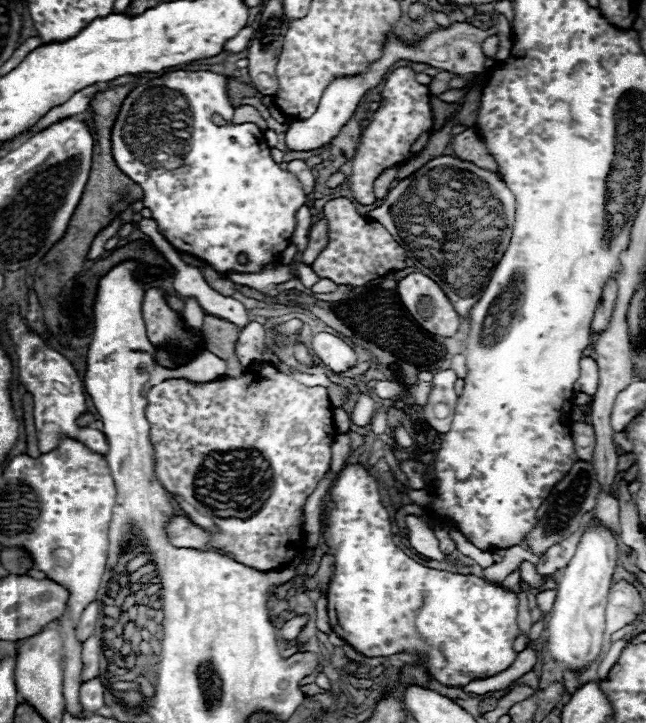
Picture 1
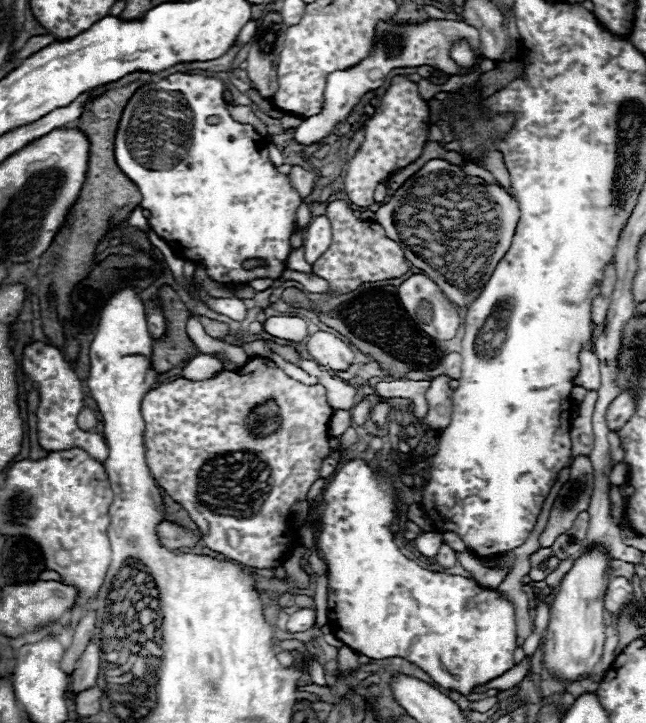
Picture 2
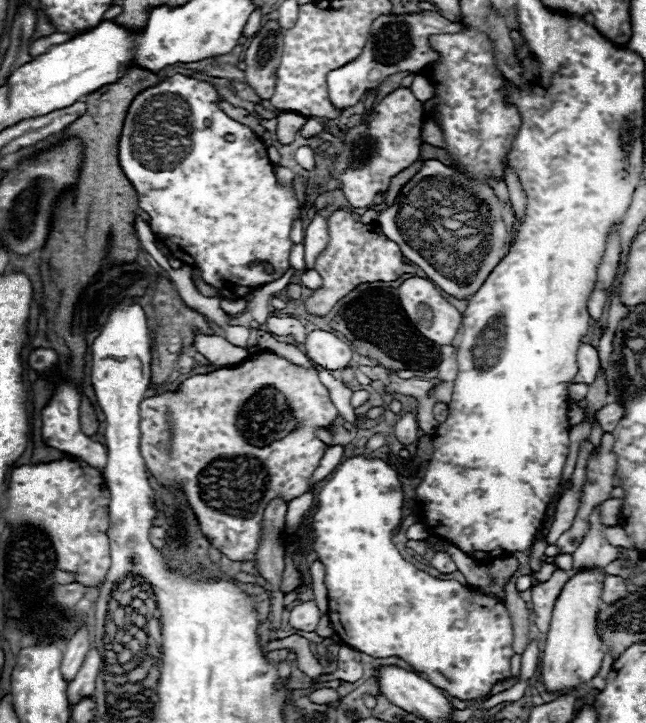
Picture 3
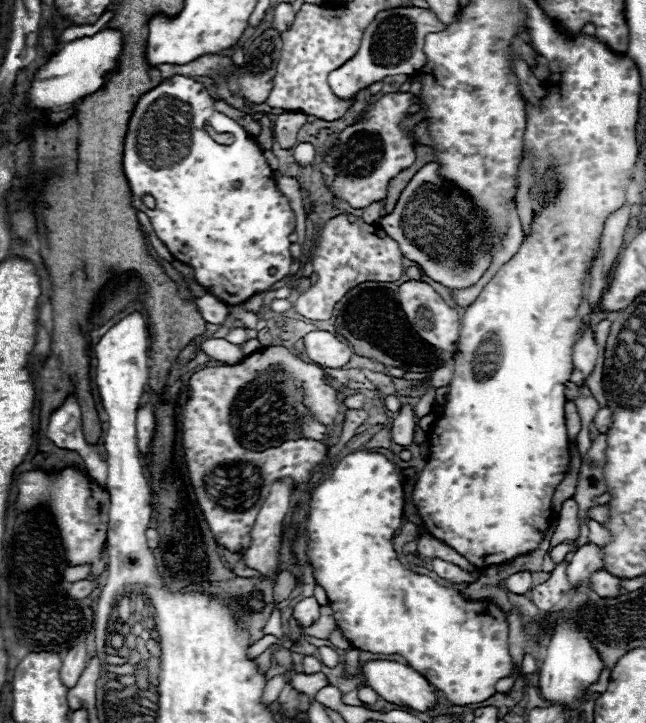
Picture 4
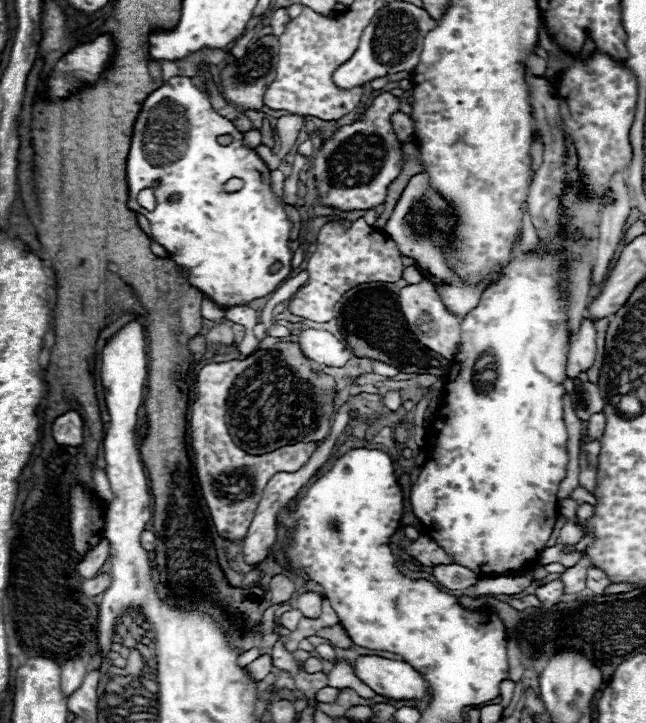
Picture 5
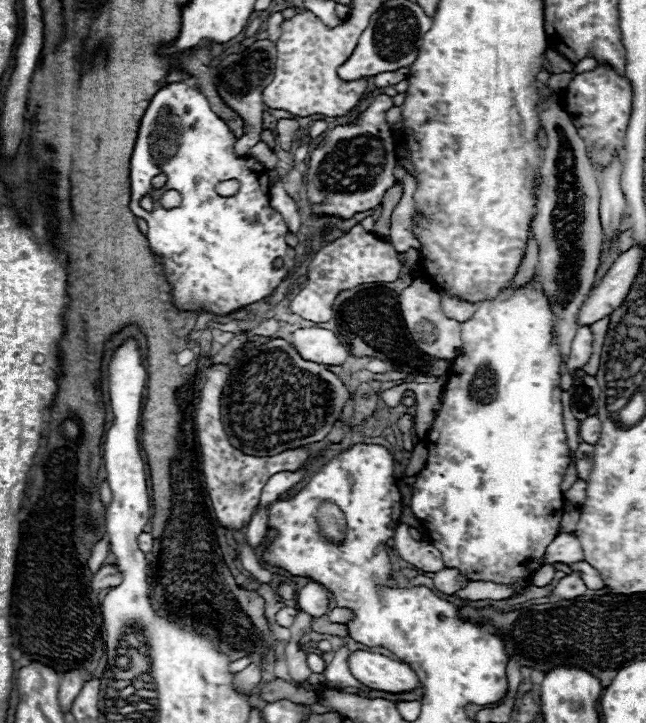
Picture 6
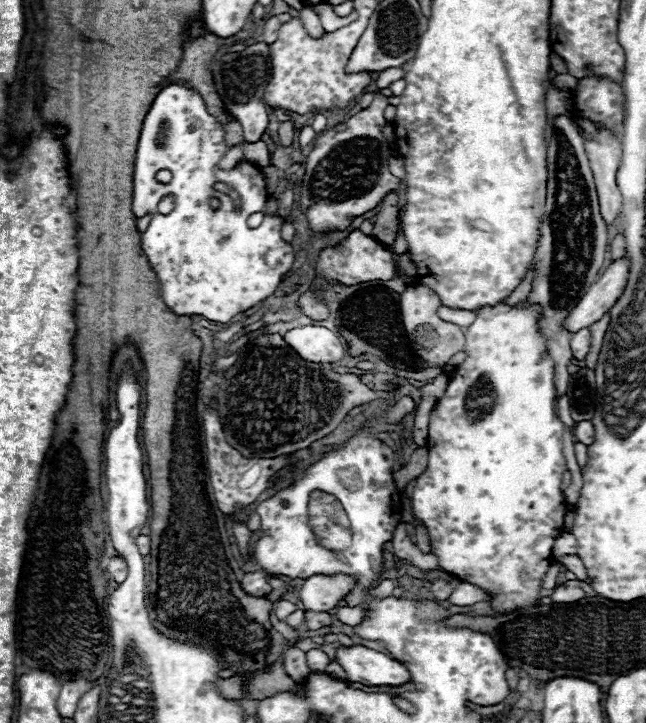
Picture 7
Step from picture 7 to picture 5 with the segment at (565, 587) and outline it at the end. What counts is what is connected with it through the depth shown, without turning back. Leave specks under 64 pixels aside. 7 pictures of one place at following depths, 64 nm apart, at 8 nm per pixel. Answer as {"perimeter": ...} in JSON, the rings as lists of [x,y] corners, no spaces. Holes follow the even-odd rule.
{"perimeter":[[[584,552],[584,556],[572,566],[568,568],[564,574],[562,574],[562,582],[564,582],[564,592],[566,594],[576,594],[580,590],[584,590],[584,584],[586,584],[586,572],[588,568],[594,568],[590,556]]]}

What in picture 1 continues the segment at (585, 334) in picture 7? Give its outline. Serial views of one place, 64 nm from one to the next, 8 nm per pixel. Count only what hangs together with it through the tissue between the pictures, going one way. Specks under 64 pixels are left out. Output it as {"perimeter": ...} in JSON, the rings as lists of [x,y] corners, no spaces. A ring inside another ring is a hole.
{"perimeter":[[[584,356],[580,360],[580,376],[574,382],[574,392],[584,392],[594,396],[598,388],[598,364],[594,358]]]}

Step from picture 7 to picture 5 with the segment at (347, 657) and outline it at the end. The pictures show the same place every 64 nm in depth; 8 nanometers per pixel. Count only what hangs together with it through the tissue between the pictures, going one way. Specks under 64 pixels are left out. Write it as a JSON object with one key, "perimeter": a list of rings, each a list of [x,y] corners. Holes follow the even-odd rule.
{"perimeter":[[[360,656],[356,660],[356,676],[376,694],[394,700],[424,700],[428,682],[406,662],[380,656]]]}

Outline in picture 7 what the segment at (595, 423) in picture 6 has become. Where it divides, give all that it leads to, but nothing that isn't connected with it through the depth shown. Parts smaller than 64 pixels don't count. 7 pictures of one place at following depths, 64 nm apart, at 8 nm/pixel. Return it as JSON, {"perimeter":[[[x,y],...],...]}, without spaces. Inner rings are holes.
{"perimeter":[[[590,420],[586,422],[578,422],[574,428],[574,438],[586,446],[590,446],[594,442],[594,426]]]}

